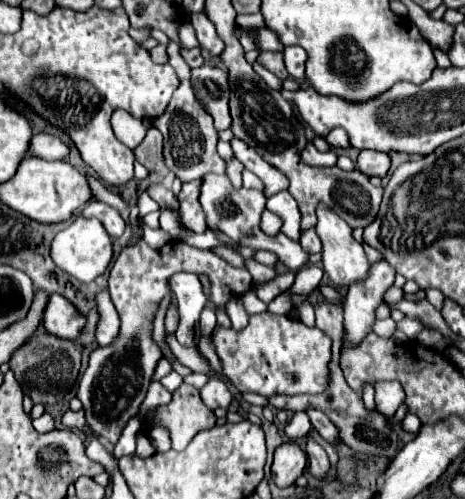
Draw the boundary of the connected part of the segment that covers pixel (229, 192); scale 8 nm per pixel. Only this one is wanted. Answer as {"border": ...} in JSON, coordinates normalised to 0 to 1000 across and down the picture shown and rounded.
{"border":[[[443,349],[430,369],[430,409],[443,429],[443,449],[456,461],[473,461],[508,489],[542,497],[542,501],[572,501],[598,513],[598,525],[619,533],[624,541],[645,541],[662,525],[662,509],[645,497],[641,485],[628,485],[615,473],[576,473],[559,461],[559,433],[572,421],[572,393],[555,381],[508,381],[486,353]]]}

